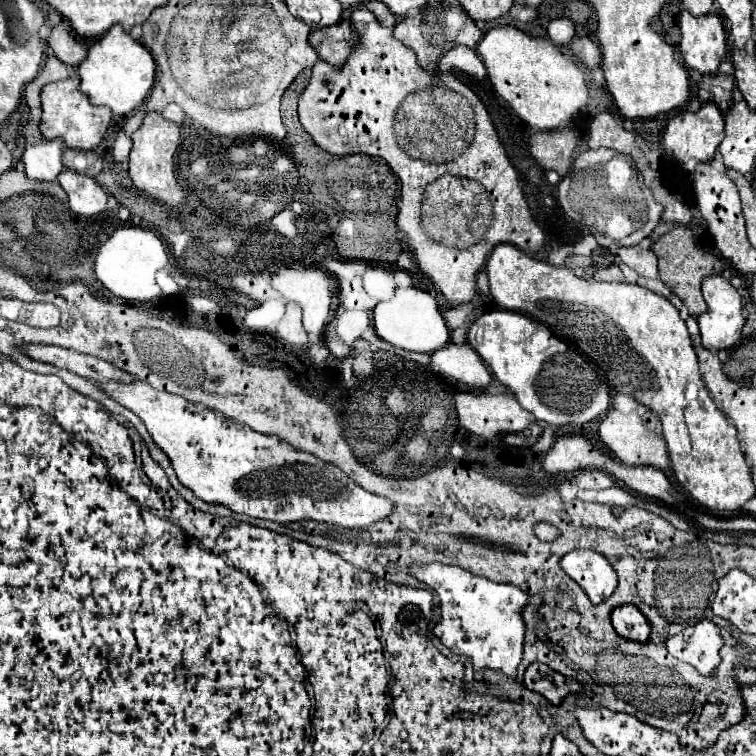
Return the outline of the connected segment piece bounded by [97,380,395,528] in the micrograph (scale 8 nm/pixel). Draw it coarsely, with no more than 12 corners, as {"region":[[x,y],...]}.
{"region":[[141,380],[103,388],[205,502],[367,528],[339,466]]}

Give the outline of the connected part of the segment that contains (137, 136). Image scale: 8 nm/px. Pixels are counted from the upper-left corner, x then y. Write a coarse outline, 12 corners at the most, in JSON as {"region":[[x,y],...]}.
{"region":[[145,114],[129,174],[163,204],[185,204],[175,180],[177,124]]}

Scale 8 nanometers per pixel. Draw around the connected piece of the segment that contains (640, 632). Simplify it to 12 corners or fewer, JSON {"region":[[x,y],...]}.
{"region":[[633,604],[617,606],[613,628],[627,640],[645,644],[649,620]]}

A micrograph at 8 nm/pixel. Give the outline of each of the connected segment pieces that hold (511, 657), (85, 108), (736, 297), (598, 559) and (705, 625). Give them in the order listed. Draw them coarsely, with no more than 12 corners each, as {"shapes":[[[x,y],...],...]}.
{"shapes":[[[413,564],[439,598],[433,634],[517,676],[529,596],[459,566]],[[79,80],[41,92],[45,140],[93,150],[111,122],[91,106]],[[727,278],[703,280],[697,316],[703,348],[733,348],[745,324],[741,294]],[[595,550],[565,554],[561,568],[593,604],[619,582],[609,560]],[[711,620],[667,640],[681,662],[711,674],[721,662],[721,628]]]}

